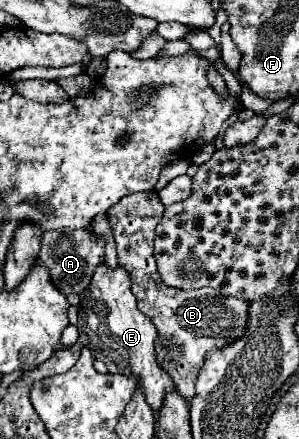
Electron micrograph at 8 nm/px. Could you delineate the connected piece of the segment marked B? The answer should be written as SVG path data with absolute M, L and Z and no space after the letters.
M148 191L124 197L120 203L116 203L116 207L108 211L108 219L116 239L120 265L126 267L132 279L132 293L138 299L138 309L146 317L150 317L150 321L158 329L158 363L164 371L168 371L180 393L190 401L194 395L196 371L200 371L200 363L206 351L226 347L228 343L236 341L240 333L244 333L244 323L248 319L248 303L236 297L220 295L218 291L212 291L208 287L182 291L168 287L160 281L154 263L154 229L162 219L162 211L164 205L160 203L158 193Z

